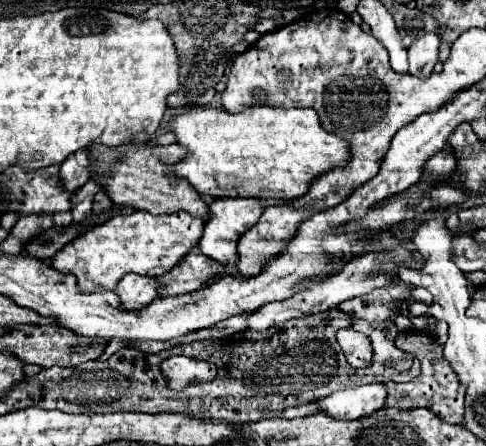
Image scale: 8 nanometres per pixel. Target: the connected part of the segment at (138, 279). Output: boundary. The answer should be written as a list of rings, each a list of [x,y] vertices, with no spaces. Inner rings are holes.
[[[125,274],[115,292],[121,298],[121,308],[125,310],[139,310],[145,308],[151,300],[155,300],[159,282],[155,282],[149,276],[139,276],[139,274]]]

